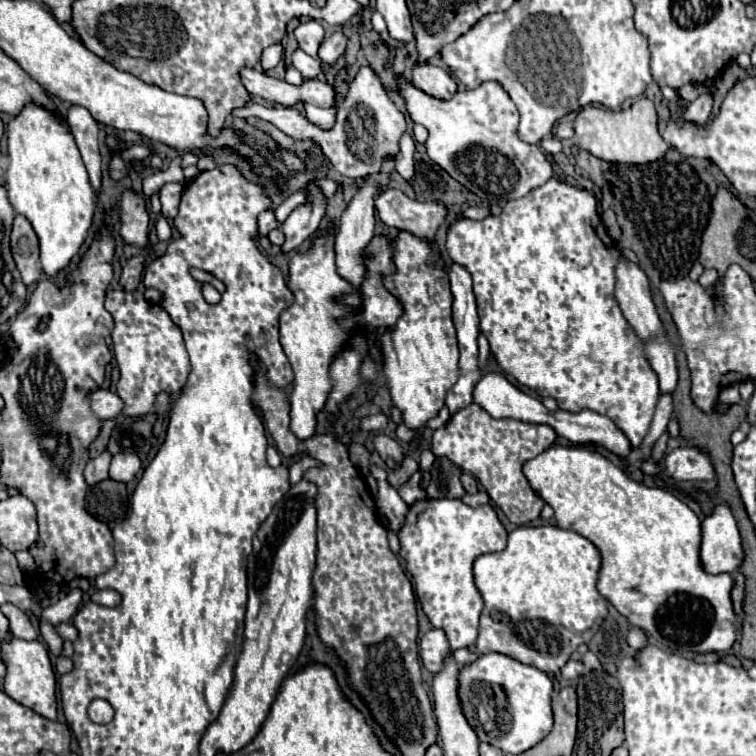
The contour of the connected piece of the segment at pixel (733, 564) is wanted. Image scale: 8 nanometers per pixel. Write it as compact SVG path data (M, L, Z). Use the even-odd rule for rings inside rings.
M715 504L709 518L703 520L701 538L701 566L707 574L731 574L743 560L741 536L737 522L727 504Z

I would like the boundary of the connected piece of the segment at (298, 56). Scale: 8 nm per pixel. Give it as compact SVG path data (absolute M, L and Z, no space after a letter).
M297 48L291 54L291 64L303 74L303 78L315 78L321 72L321 62L309 54L305 54L301 48Z

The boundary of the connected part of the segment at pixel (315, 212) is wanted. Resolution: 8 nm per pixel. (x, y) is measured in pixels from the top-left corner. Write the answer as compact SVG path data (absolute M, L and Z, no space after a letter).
M309 180L305 184L305 192L307 192L307 202L297 206L281 226L281 230L285 234L281 252L285 252L285 254L299 248L303 244L303 240L307 240L317 230L317 226L327 210L327 196L313 180Z

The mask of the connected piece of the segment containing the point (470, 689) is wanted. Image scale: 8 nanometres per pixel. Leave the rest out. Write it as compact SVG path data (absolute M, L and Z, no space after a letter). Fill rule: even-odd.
M491 652L479 656L477 662L461 670L459 680L463 712L483 742L493 744L503 752L521 754L539 744L551 732L553 680L545 672L521 664L509 656ZM505 698L509 708L505 708Z

